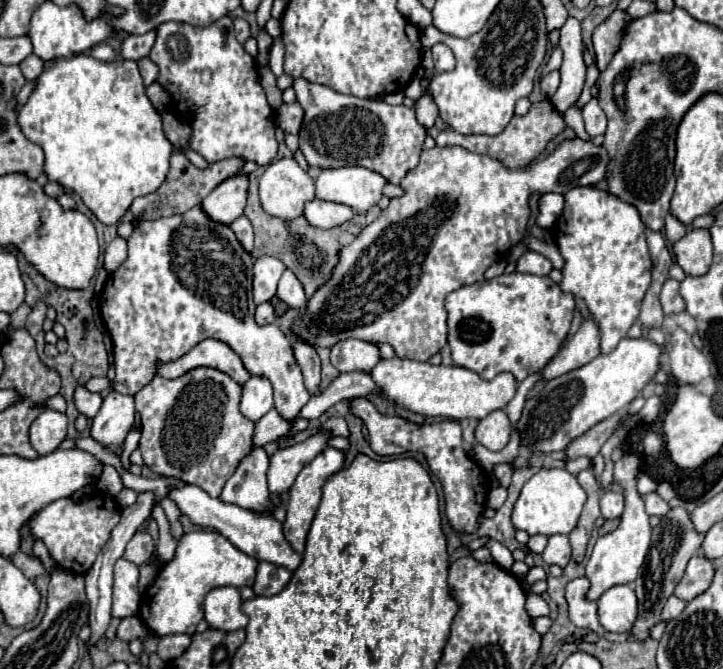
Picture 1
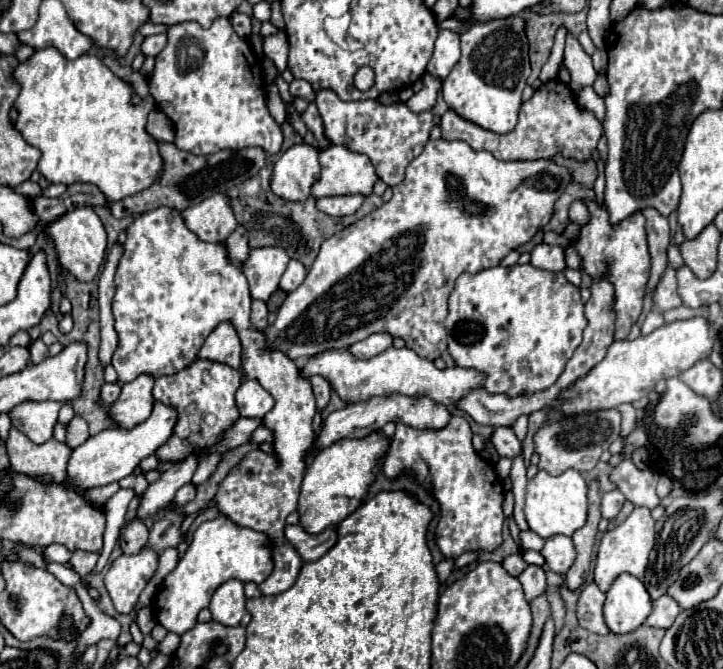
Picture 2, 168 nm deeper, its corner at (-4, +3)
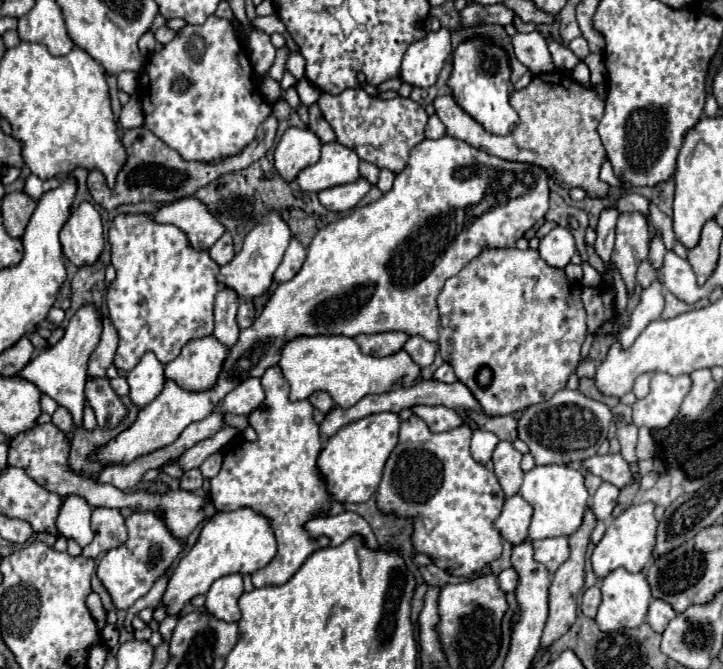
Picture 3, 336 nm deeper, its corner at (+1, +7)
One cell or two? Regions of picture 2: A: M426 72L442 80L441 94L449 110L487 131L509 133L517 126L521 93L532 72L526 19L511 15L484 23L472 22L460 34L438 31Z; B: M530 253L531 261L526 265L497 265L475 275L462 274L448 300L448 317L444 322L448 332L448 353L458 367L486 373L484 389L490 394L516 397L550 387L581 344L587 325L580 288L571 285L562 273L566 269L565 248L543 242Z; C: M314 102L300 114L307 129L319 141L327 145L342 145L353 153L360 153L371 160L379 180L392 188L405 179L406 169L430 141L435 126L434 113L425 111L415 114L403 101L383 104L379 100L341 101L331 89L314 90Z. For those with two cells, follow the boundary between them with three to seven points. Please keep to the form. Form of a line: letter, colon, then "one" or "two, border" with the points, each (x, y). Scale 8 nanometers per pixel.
A: two, border (460, 34), (460, 56), (451, 70), (441, 79)
B: two, border (529, 263), (544, 270), (561, 272)
C: two, border (314, 102), (322, 122), (325, 140)

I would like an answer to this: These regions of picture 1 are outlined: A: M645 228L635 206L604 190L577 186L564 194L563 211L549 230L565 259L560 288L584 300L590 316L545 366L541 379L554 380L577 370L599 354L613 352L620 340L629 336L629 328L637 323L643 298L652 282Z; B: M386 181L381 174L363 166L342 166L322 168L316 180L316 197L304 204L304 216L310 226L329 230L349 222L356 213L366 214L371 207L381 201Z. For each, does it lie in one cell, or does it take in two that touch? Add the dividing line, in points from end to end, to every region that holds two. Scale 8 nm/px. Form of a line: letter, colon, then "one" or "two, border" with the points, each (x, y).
A: two, border (590, 314), (600, 331), (599, 346), (601, 352)
B: two, border (315, 197), (344, 203), (356, 212)

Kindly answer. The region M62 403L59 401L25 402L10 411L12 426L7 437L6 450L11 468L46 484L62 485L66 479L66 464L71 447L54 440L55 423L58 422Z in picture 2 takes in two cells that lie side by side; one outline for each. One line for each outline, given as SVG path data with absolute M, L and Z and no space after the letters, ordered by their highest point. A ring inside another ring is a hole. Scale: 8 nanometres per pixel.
M59 401L25 402L10 411L12 426L25 433L32 443L42 444L53 438L62 403Z
M11 426L6 442L11 468L46 484L62 485L71 447L52 438L49 442L32 443L25 433Z

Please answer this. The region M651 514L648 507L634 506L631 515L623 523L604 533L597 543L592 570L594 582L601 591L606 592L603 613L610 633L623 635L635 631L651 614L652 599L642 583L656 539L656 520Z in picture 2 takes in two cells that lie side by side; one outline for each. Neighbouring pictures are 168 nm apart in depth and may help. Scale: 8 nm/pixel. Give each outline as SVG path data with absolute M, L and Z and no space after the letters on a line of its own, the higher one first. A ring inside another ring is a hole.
M634 506L631 515L623 523L604 533L600 542L597 543L592 570L595 575L594 582L601 591L606 592L615 579L623 573L642 579L656 539L656 520L651 514L648 507Z
M623 573L606 591L603 609L605 624L610 633L630 633L644 624L652 607L652 599L642 579Z

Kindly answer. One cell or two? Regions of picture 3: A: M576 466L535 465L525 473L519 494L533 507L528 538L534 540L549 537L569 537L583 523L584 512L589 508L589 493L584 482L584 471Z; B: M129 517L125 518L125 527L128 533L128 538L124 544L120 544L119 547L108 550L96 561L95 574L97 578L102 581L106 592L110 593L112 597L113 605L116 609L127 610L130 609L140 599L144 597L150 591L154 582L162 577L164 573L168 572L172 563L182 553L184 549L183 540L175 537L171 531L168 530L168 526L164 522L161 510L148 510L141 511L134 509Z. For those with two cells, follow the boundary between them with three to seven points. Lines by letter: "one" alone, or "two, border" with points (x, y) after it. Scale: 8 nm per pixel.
A: one
B: one

